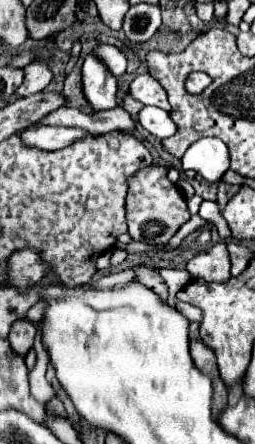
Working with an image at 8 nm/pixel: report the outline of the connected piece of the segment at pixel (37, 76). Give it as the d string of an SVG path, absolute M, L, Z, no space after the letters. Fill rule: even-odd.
M34 61L30 65L24 67L24 81L22 85L16 89L18 95L34 95L38 91L44 91L46 85L52 81L52 73L46 65L46 61Z

